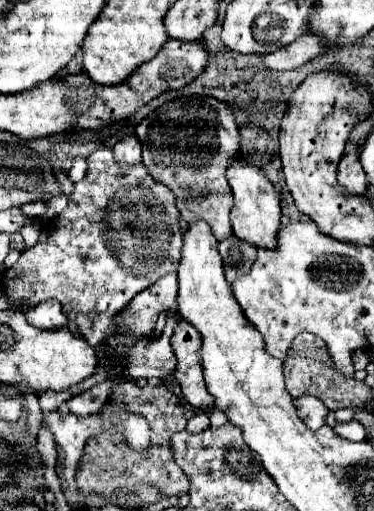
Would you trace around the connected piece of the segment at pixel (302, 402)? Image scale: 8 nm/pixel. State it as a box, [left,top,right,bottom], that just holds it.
[294,397,330,431]

